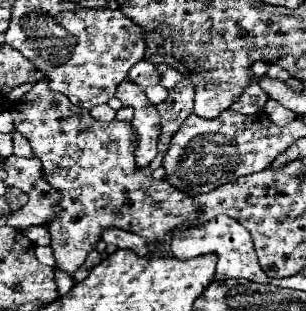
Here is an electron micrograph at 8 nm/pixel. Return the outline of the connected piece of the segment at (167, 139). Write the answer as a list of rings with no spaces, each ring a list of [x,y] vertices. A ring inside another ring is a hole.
[[[185,77],[181,83],[177,83],[169,91],[169,95],[163,103],[155,105],[159,111],[159,117],[161,117],[161,135],[159,135],[159,153],[149,163],[149,167],[153,171],[161,167],[161,161],[163,161],[163,155],[165,155],[169,143],[171,143],[171,137],[179,131],[181,123],[193,113],[193,93],[195,93],[193,81],[189,81]]]

